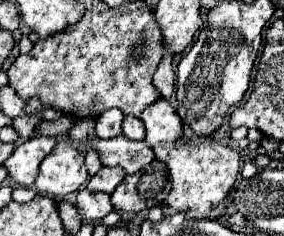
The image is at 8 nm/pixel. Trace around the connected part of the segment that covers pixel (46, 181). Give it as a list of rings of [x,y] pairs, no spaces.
[[[58,140],[54,150],[44,158],[34,188],[42,196],[64,198],[78,190],[86,178],[88,170],[84,164],[84,152],[78,152],[70,140]]]

